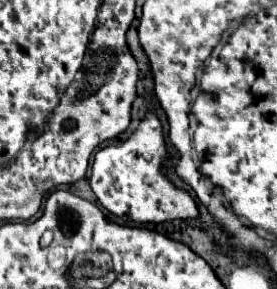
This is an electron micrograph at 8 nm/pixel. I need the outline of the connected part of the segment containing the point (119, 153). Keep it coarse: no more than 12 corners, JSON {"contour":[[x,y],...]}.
{"contour":[[145,113],[97,151],[89,185],[135,223],[197,219],[165,175],[163,125]]}

